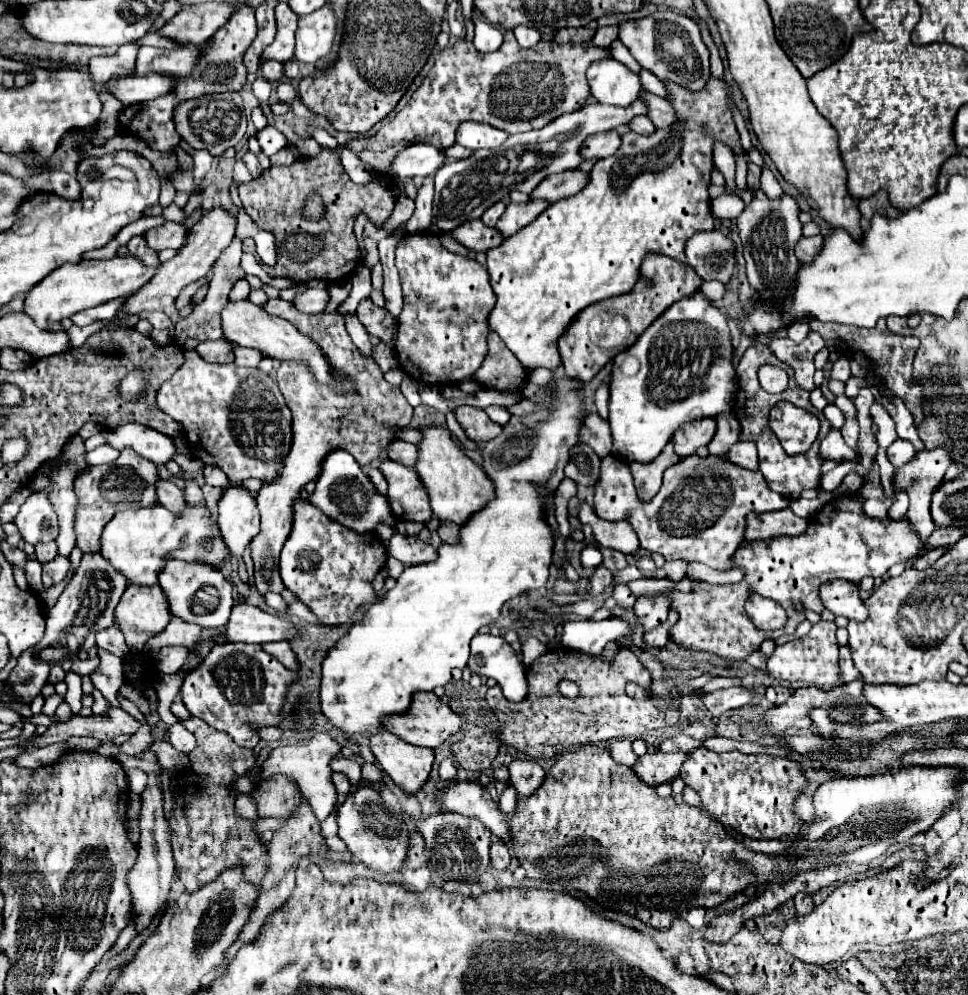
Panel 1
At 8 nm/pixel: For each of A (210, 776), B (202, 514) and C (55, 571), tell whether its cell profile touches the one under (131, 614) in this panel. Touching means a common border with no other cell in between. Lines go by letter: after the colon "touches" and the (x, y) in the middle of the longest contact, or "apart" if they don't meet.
A: apart
B: touches (142, 584)
C: apart

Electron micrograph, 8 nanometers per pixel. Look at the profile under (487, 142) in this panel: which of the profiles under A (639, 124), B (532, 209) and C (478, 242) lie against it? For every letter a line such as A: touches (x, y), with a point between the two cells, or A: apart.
A: apart
B: apart
C: apart

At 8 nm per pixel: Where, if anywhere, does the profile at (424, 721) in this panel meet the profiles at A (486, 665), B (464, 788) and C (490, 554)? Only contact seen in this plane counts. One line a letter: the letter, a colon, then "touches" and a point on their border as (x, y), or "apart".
A: apart
B: apart
C: touches (407, 706)

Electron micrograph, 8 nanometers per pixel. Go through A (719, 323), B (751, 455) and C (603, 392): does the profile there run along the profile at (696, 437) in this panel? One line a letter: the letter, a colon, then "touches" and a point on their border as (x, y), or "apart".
A: touches (689, 422)
B: apart
C: apart

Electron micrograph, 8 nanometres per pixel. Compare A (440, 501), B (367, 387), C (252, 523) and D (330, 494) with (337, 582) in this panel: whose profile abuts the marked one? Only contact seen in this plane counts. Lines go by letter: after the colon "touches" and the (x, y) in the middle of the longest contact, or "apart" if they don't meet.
A: apart
B: touches (285, 542)
C: apart
D: touches (338, 521)

